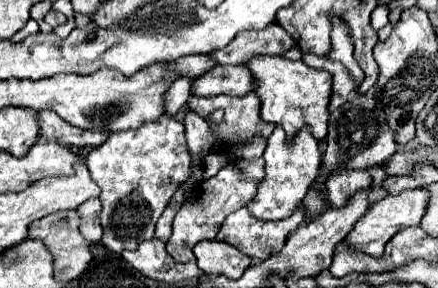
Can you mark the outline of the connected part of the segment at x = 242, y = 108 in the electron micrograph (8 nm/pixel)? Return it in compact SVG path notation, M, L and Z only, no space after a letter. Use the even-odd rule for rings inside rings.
M249 93L245 97L231 97L231 95L215 95L215 97L197 97L193 95L189 99L189 107L191 111L197 111L197 115L201 115L203 119L209 121L211 113L217 111L217 109L223 109L225 117L219 125L213 125L211 123L211 131L213 135L217 135L217 139L221 139L221 145L227 147L227 145L243 145L247 143L251 137L263 137L263 139L269 139L269 135L273 133L275 125L273 123L267 123L261 119L259 115L259 107L261 107L261 101L257 101L257 95Z

